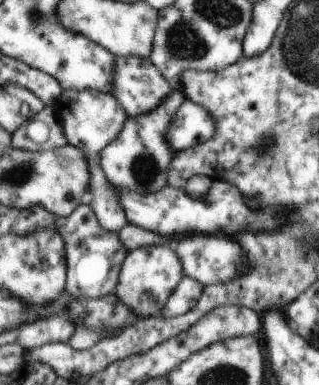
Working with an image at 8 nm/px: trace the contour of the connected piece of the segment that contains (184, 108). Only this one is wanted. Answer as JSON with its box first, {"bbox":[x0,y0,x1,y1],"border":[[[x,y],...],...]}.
{"bbox":[168,100,217,152],"border":[[[184,100],[172,122],[168,140],[176,152],[207,142],[216,133],[217,122],[213,114],[201,104]]]}

